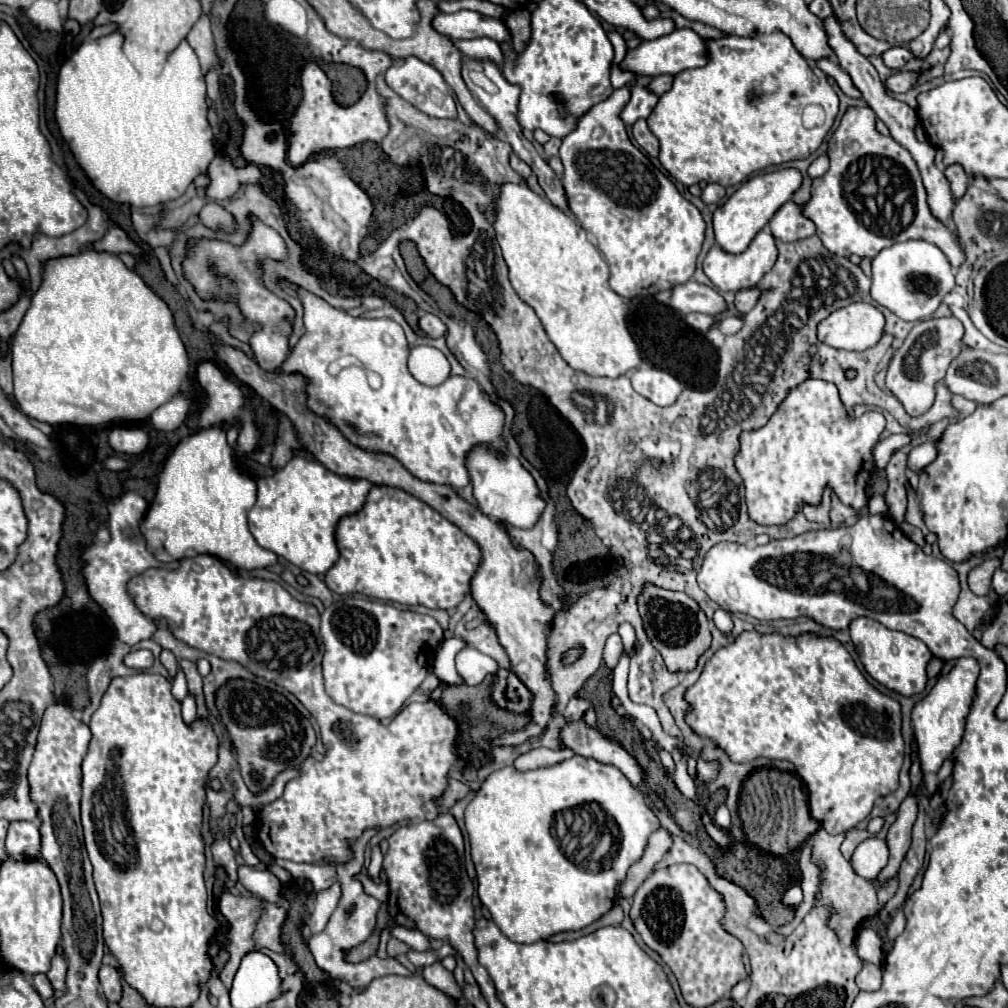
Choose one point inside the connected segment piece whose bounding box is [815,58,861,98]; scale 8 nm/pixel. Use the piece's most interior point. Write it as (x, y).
(830, 67)

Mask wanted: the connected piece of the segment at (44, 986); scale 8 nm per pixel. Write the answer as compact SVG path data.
M33 974L31 984L39 992L41 998L53 998L53 986L45 974Z

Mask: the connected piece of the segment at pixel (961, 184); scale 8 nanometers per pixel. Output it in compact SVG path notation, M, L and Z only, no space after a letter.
M957 164L949 166L949 168L945 168L945 176L951 182L951 194L953 194L953 198L959 200L961 196L965 196L969 180L967 180L967 174L963 172L963 168L957 166Z

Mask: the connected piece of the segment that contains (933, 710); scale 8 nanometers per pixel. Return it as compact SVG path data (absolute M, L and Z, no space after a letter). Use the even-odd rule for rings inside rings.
M955 658L943 662L943 668L939 672L937 684L933 690L913 708L913 732L919 746L919 760L923 772L937 772L945 758L951 756L951 752L961 742L965 720L969 716L975 688L977 688L977 676L979 676L979 662L975 658Z

